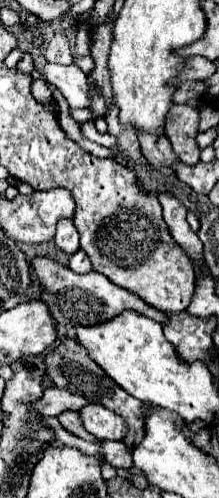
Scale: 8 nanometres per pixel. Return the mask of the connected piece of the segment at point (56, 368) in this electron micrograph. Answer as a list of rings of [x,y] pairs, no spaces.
[[[73,338],[63,340],[61,346],[57,346],[53,352],[47,354],[45,366],[47,366],[47,372],[53,378],[57,388],[67,388],[67,392],[79,392],[81,396],[87,396],[93,404],[101,404],[101,406],[113,410],[115,414],[123,416],[127,420],[127,424],[129,424],[129,434],[123,440],[127,448],[135,448],[139,444],[139,440],[145,438],[143,402],[135,400],[133,396],[127,396],[123,392],[123,388],[119,388],[97,364],[93,364],[93,360],[89,358],[89,354],[85,352],[85,348],[79,342],[75,342]]]

